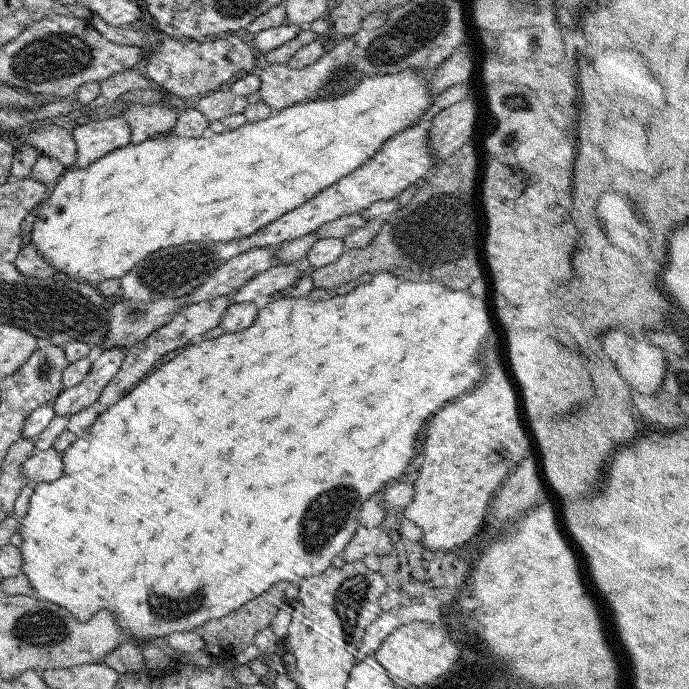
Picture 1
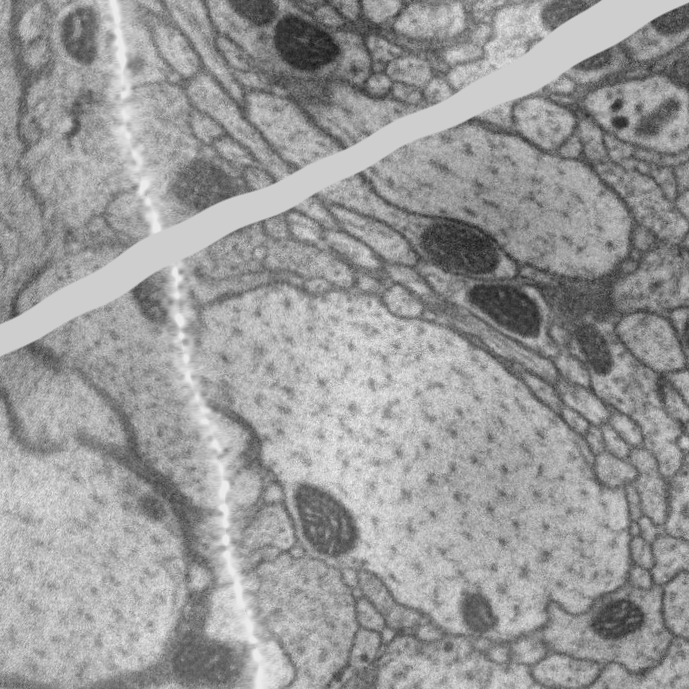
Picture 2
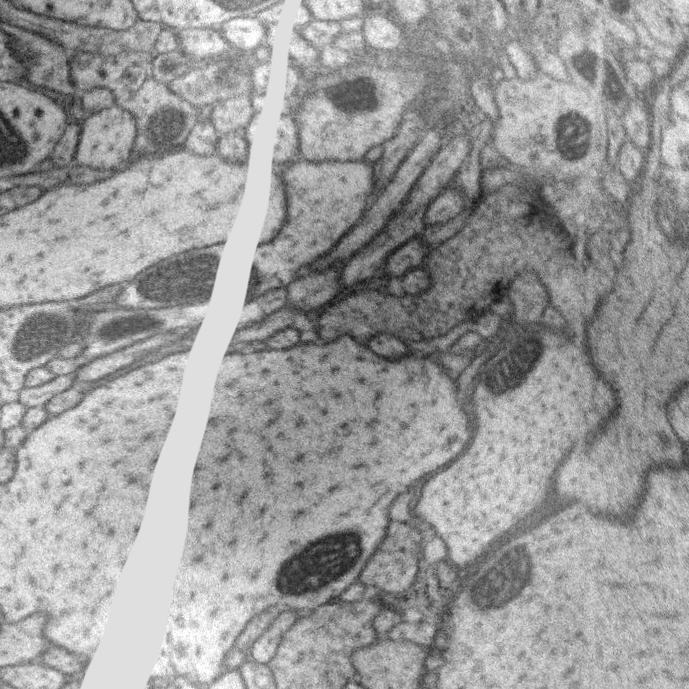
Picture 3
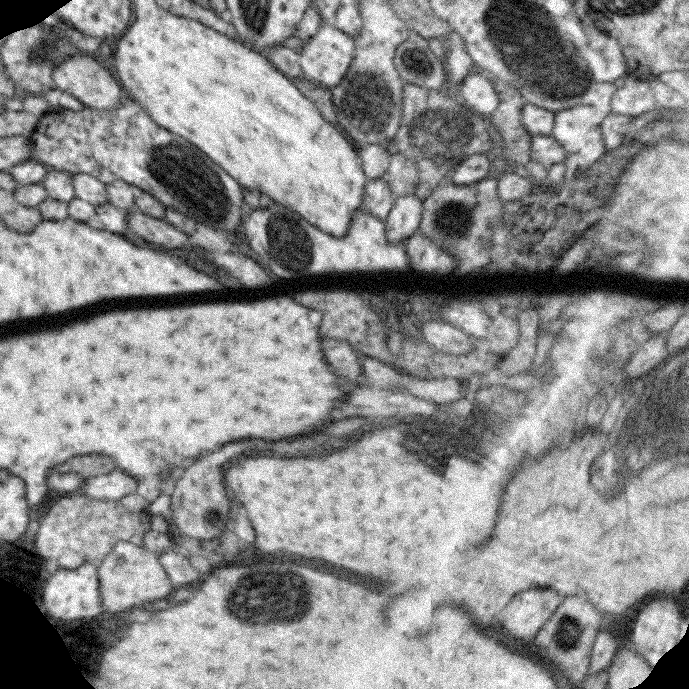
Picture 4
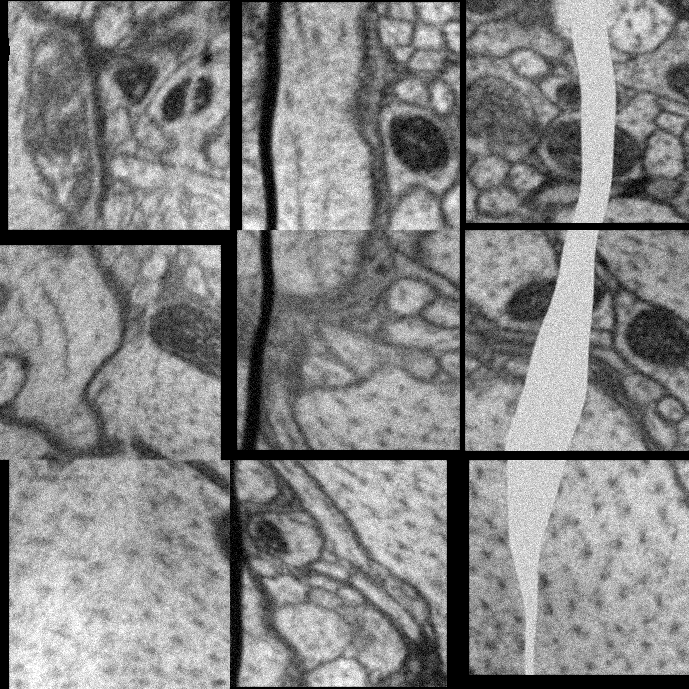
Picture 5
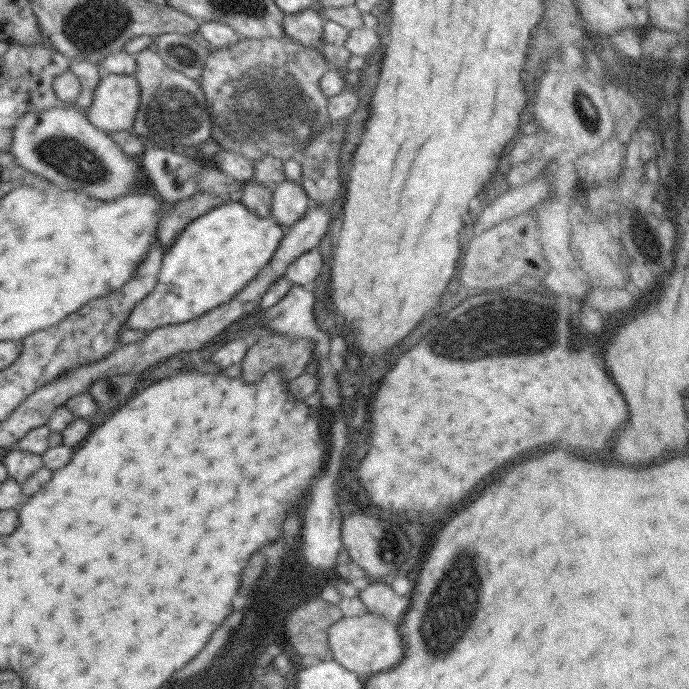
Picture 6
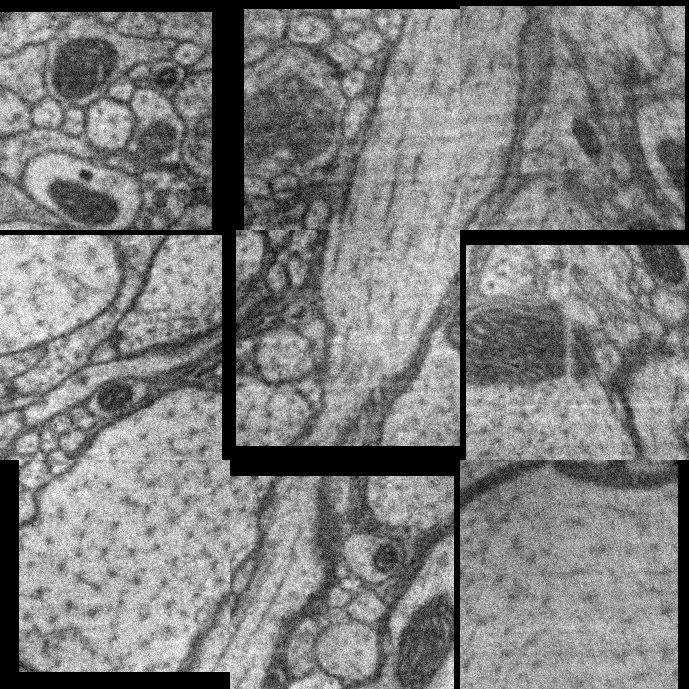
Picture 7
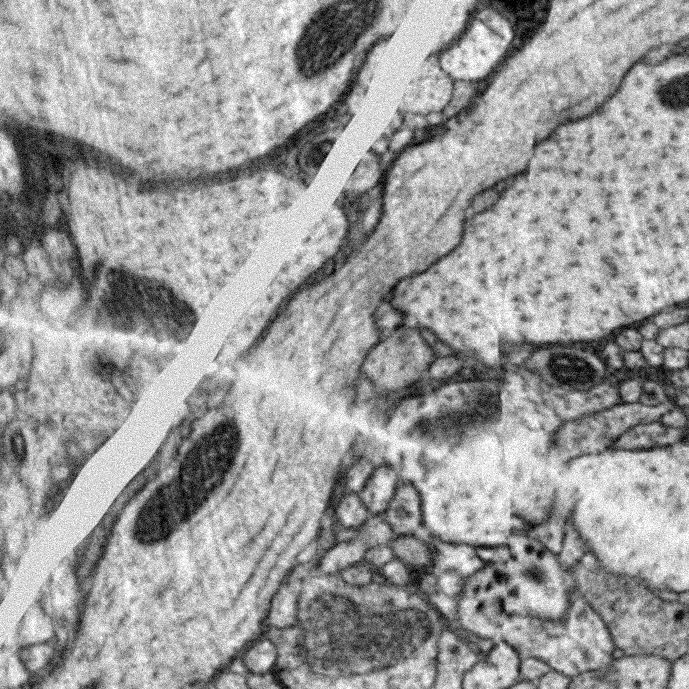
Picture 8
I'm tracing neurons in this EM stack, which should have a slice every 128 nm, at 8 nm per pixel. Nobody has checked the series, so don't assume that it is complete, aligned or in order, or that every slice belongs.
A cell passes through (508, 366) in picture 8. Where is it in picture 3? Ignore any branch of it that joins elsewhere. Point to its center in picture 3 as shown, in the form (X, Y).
(320, 202)

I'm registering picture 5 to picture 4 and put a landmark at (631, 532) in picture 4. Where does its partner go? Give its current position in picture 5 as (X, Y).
(24, 261)

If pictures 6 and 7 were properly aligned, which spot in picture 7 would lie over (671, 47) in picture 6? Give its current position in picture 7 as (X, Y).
(663, 68)

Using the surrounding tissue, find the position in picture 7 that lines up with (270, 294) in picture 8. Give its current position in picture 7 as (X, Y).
(427, 401)

